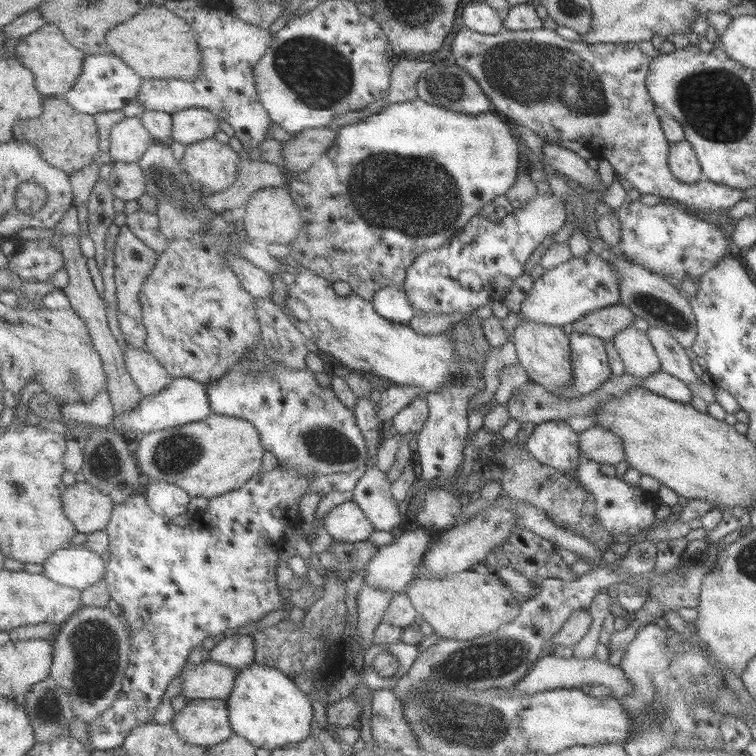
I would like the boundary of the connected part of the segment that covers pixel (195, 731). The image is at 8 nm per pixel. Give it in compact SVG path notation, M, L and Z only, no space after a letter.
M228 699L190 700L183 710L174 713L171 724L178 730L181 740L199 746L215 747L234 735L232 723L230 722Z

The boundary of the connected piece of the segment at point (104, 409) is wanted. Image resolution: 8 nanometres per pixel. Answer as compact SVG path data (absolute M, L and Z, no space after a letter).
M101 389L98 396L87 404L63 404L61 411L69 422L89 423L99 427L111 427L116 418L116 410L107 389Z

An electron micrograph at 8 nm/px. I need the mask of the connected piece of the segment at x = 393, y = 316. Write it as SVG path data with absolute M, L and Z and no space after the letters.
M388 286L380 290L372 301L381 316L397 324L408 324L416 315L403 286Z

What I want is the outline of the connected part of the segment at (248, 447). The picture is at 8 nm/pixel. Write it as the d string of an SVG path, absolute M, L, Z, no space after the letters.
M214 414L199 422L191 422L173 428L145 433L137 437L134 444L136 459L146 482L169 482L183 488L189 496L203 496L206 499L223 496L233 490L240 490L251 478L260 474L265 456L261 433L253 423L221 414Z

